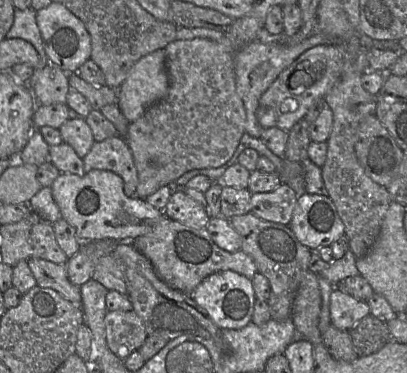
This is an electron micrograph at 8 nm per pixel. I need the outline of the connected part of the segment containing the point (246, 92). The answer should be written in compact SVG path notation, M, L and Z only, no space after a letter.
M320 33L294 45L286 45L283 44L283 42L277 41L257 40L239 49L235 54L234 68L236 90L243 101L246 111L246 132L254 138L261 138L264 128L259 124L256 116L259 101L262 95L267 91L282 71L291 66L292 63L307 50L317 45L338 44L340 42L342 42L342 40L335 40L323 33Z

